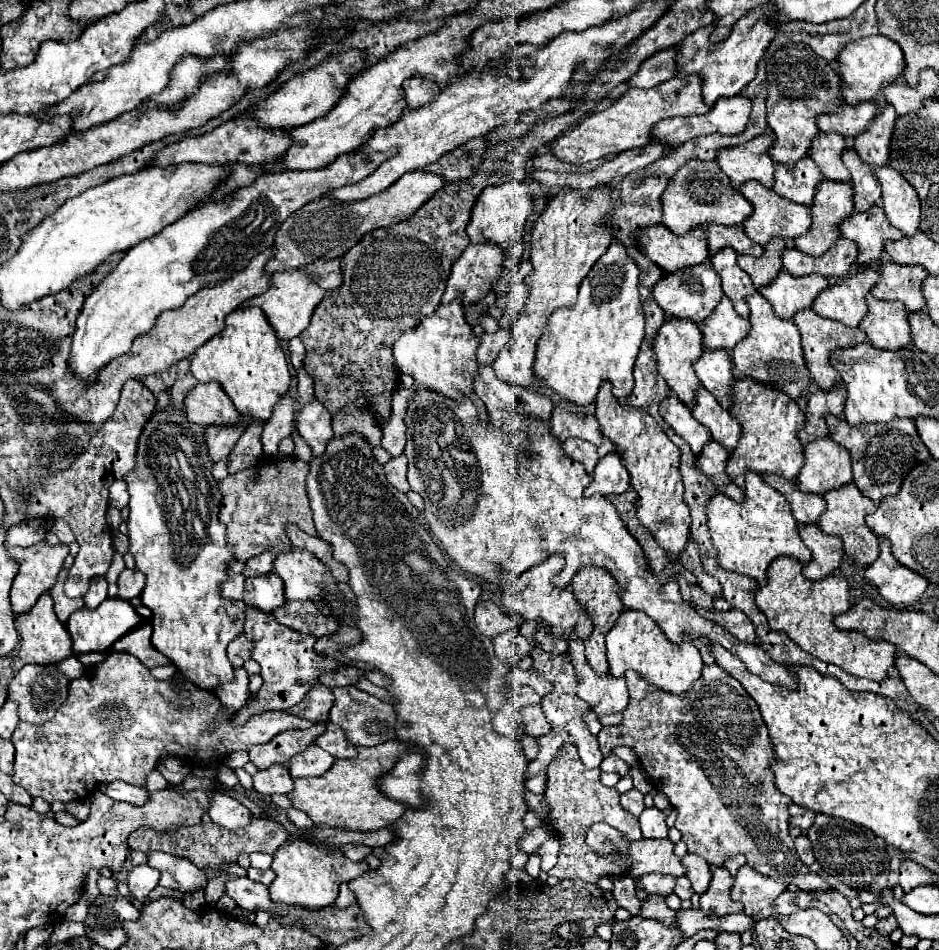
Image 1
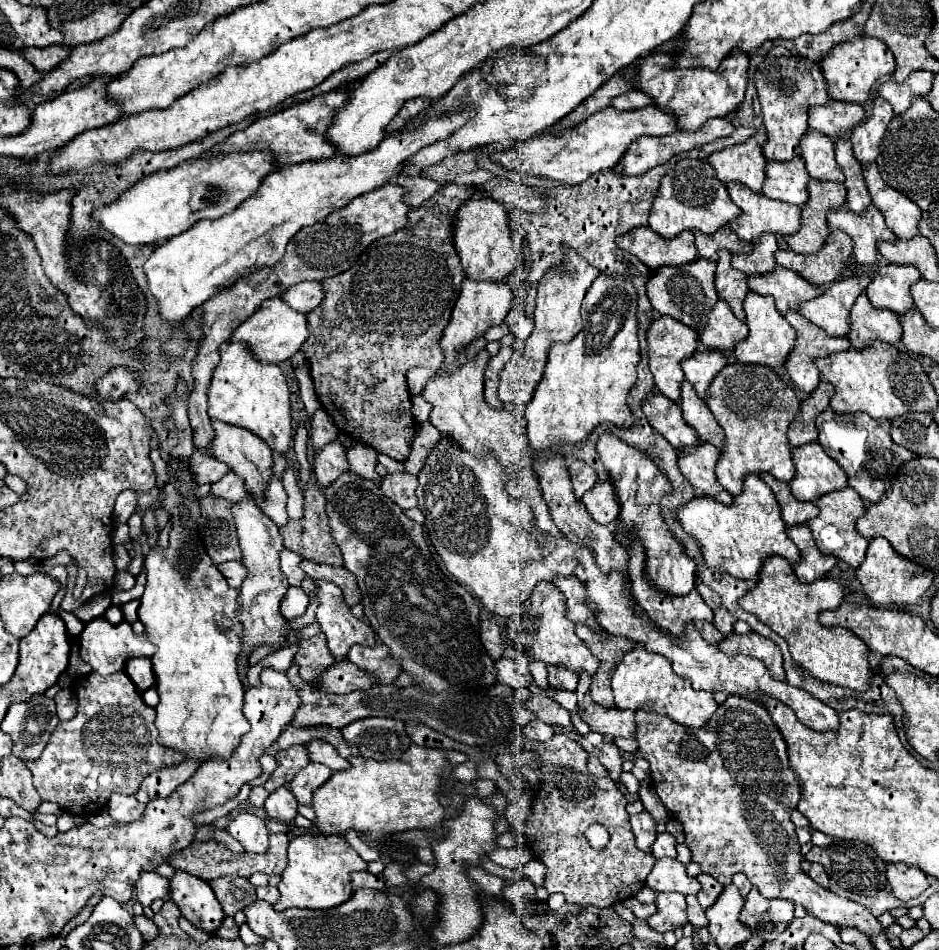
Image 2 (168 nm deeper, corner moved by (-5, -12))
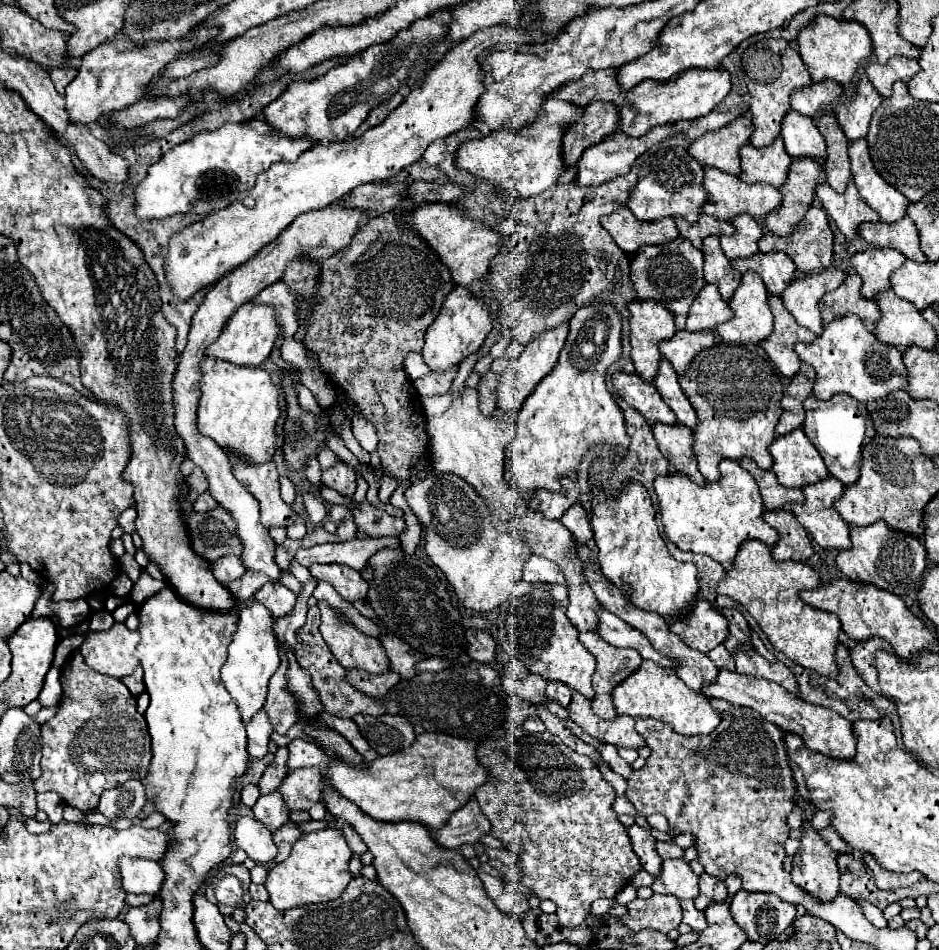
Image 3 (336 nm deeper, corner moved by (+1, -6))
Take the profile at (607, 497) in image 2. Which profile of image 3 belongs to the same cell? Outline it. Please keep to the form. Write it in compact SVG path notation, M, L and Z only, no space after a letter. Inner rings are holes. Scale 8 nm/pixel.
M572 505L564 515L562 515L562 519L560 519L564 525L566 525L566 529L572 533L572 537L574 537L574 541L576 543L580 543L580 545L584 545L584 543L588 543L590 539L592 539L592 527L590 527L590 519L588 519L588 515L586 515L586 511L584 511L584 507L582 505Z

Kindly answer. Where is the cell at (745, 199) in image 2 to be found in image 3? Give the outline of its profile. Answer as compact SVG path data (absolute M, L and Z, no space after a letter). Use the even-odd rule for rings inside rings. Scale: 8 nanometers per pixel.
M704 167L702 187L708 193L708 199L702 205L702 211L706 215L712 215L712 217L722 219L722 221L732 221L740 213L750 213L752 217L760 219L766 213L770 213L772 209L776 209L782 201L782 195L778 193L776 187L770 187L768 183L766 185L764 183L744 183L744 181L740 181L740 177L728 175L716 167Z

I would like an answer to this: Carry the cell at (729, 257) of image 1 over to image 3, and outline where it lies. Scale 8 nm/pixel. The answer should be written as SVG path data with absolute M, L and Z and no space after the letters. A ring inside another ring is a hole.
M710 235L702 241L702 253L704 253L704 279L706 283L716 283L720 289L720 295L724 301L732 299L732 293L740 285L740 273L734 271L730 261L726 259L718 237Z

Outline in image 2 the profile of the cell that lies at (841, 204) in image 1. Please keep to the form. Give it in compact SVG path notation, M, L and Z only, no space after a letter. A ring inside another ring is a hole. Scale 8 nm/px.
M812 179L808 183L808 193L810 199L802 207L802 227L796 235L786 239L790 249L800 255L818 253L824 247L830 233L826 221L828 211L846 205L846 187L842 183Z

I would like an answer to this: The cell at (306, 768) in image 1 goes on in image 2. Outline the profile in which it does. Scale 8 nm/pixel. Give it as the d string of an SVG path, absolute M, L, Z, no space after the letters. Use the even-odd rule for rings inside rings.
M310 763L308 767L304 767L302 771L298 771L298 775L292 779L290 783L290 791L294 793L296 801L302 805L310 805L312 803L312 793L324 785L332 775L332 769L328 769L326 765L320 763Z

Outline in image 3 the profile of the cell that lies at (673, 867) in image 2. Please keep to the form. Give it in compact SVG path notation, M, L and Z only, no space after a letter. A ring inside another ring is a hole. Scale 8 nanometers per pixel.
M684 859L664 861L662 873L652 883L654 893L670 893L678 899L696 899L698 897L698 875Z

